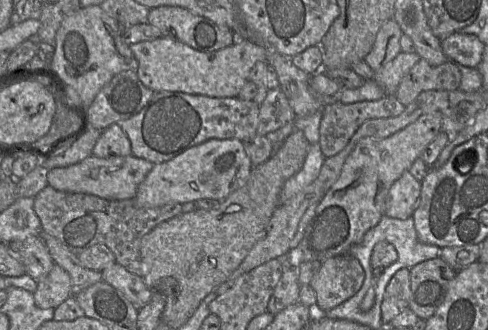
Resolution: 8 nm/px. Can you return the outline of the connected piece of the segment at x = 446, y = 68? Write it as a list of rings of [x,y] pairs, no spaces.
[[[420,58],[403,77],[394,96],[407,106],[424,91],[454,91],[459,89],[460,83],[461,74],[455,62],[448,60],[433,66]]]

